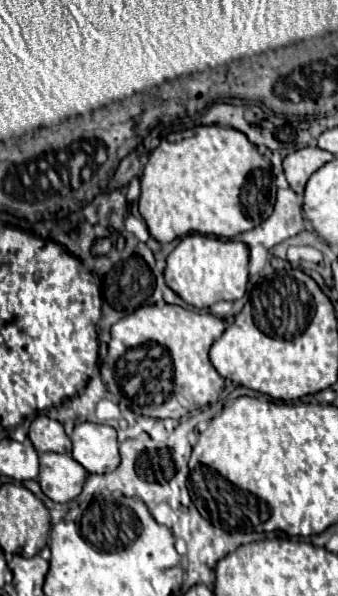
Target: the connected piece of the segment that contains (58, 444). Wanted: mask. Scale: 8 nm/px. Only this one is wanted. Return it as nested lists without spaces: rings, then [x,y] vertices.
[[[37,415],[29,429],[29,439],[39,453],[71,453],[71,441],[65,435],[65,429],[59,421],[49,419],[47,415]]]

